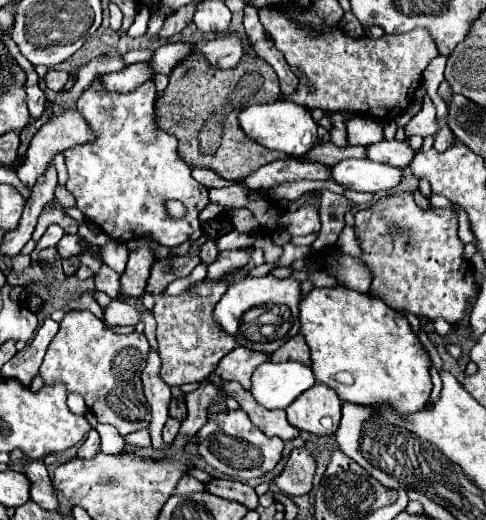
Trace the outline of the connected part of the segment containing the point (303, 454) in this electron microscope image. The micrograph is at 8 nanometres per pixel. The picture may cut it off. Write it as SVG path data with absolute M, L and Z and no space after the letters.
M297 447L291 451L285 469L281 475L273 479L273 483L285 493L287 497L295 495L307 495L313 489L313 475L317 469L317 461L311 449Z

